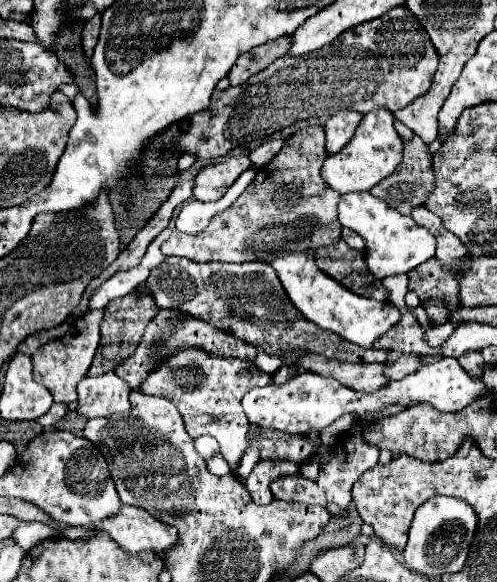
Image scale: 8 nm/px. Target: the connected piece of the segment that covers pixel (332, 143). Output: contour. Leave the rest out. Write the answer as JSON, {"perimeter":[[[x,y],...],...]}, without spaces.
{"perimeter":[[[338,112],[334,114],[324,130],[326,130],[326,148],[328,148],[328,154],[336,154],[356,132],[356,126],[360,124],[364,116],[360,112]]]}

